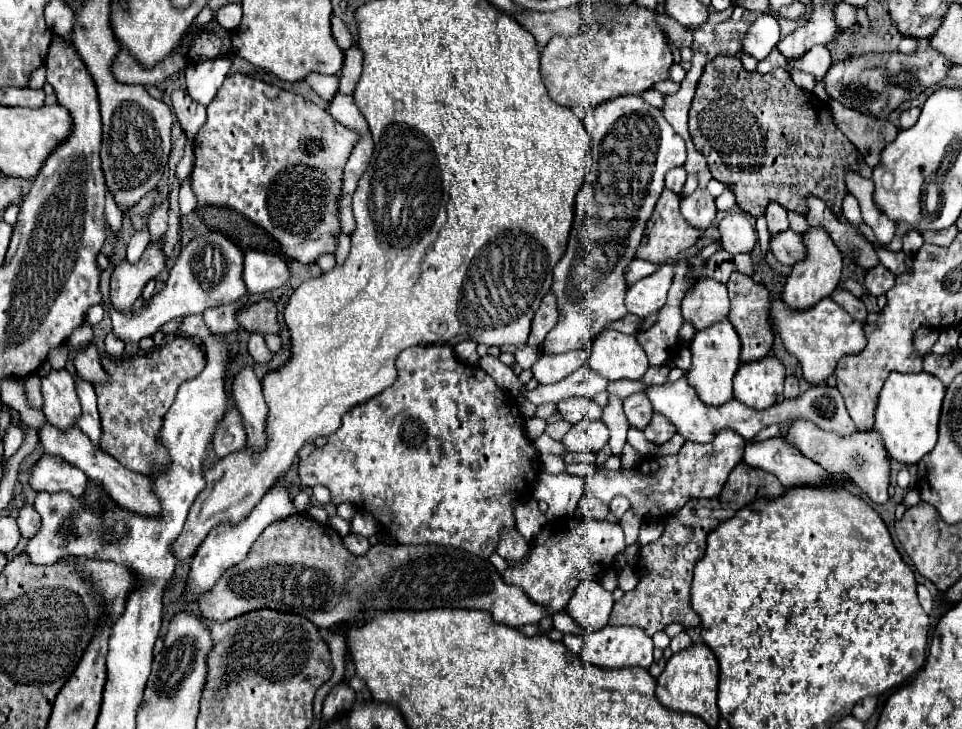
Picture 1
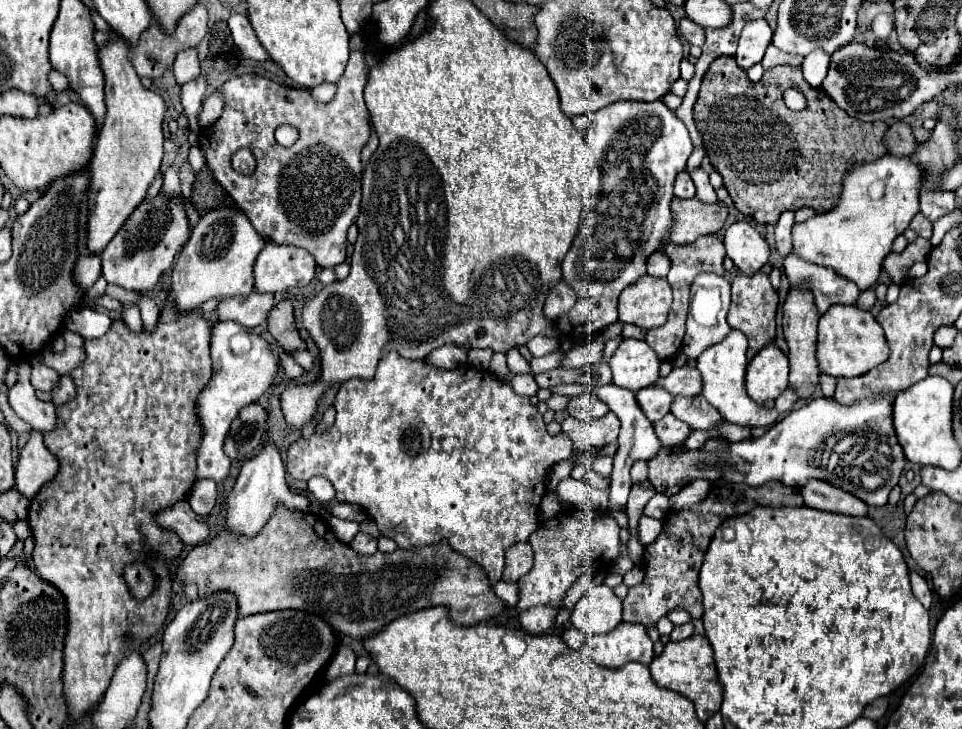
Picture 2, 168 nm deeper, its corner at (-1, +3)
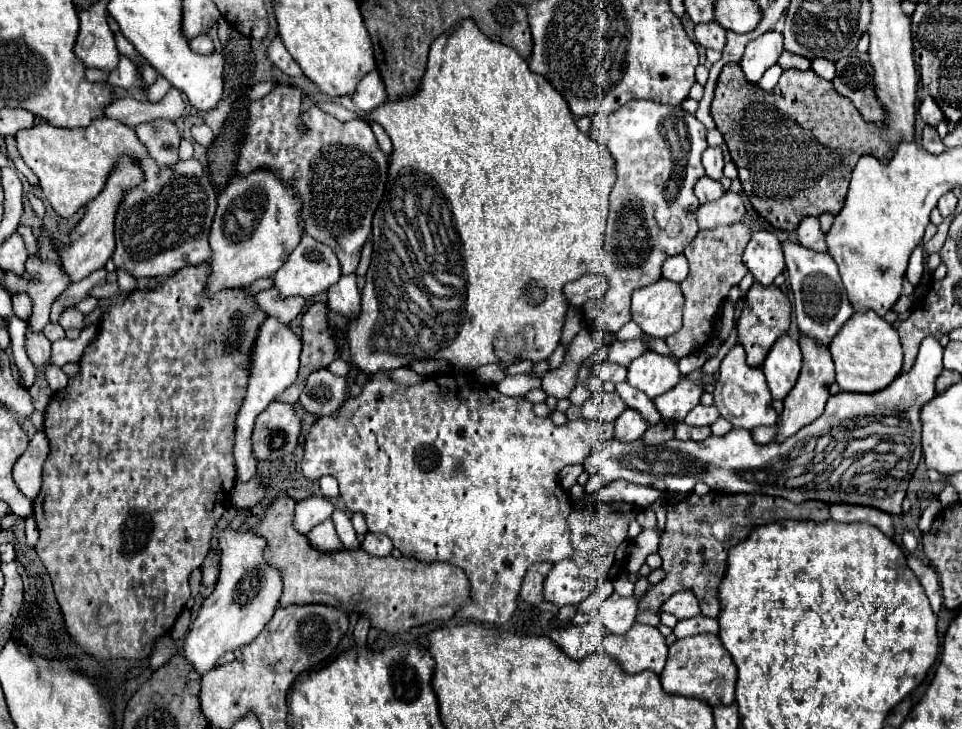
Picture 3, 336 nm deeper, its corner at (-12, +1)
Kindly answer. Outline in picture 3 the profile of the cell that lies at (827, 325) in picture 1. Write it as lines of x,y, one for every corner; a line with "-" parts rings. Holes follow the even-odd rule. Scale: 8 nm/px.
875,311
855,313
831,341
831,357
835,363
837,383
841,391
855,393
877,393
893,383
901,375
903,367
903,349
899,343
897,331
881,319

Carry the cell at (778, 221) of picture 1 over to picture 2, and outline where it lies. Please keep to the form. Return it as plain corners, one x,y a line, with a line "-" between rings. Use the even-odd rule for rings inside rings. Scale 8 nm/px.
784,211
776,223
776,251
786,257
790,253
790,229
794,225
794,211

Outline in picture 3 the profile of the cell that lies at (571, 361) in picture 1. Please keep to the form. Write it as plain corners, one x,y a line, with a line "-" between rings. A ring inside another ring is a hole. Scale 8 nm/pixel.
645,335
631,341
615,341
609,349
609,361
615,361
619,365
629,365
633,359
637,359
647,351
651,351
651,347
647,345

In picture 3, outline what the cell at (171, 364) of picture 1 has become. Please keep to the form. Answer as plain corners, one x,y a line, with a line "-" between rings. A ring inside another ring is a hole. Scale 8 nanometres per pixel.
209,263
197,267
183,267
175,275
171,275
165,283
147,291
133,291
123,303
109,305
101,317
99,333
85,347
79,361
79,375
71,377
67,387
53,393
51,403
45,409
45,435
49,439
49,455
43,465
43,485
39,495
33,501
33,517
39,529
39,541
35,551
43,567
47,569
55,597
61,605
61,613
67,625
67,631
81,649
95,659
109,657
149,657
153,639
171,631
175,619
185,607
189,599
189,575
197,569
207,551
211,549
211,537
217,521
221,519
225,505
231,501
231,491
235,485
235,419
241,409
247,379
251,369
251,351
257,341
257,333
261,323
267,319
265,311
257,305
255,297
241,289
223,289
215,295
207,295
207,279
211,275

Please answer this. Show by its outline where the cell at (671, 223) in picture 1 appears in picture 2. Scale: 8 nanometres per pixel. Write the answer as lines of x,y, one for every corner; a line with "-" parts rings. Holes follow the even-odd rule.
674,197
670,205
674,221
666,241
674,245
688,245
704,235
718,233
728,217
728,209
722,203
704,205
694,197
692,199

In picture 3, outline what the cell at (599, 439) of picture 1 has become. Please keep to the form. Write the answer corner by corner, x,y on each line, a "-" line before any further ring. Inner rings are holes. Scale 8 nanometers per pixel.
625,409
623,415
619,415
619,419
615,421
615,439
617,441
637,441
643,437
643,433
647,431
647,421
643,419
643,415
635,409

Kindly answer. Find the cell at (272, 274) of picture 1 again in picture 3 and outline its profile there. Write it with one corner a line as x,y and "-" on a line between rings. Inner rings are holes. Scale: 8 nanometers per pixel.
303,235
299,247
289,255
289,259
283,263
283,267
275,273
275,287
283,297
299,295
299,297
311,297
317,293
327,291
331,285
335,285
341,277
341,265
337,255
331,247
319,243
311,235

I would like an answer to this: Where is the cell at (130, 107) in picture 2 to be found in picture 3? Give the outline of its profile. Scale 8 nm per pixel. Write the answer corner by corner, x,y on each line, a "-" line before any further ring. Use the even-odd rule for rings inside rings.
123,157
119,159
115,173
111,173
107,187
99,193
99,197
95,197
85,211
85,217
71,229
67,243
61,243
57,247
59,253
59,263
61,269
67,273
69,283
77,283
81,279
85,279
89,273
105,267
107,259
113,255
115,251
115,237
113,237
113,219
115,219
115,207
119,205
119,199
123,199
123,193
129,187
135,187
135,183
139,183
143,177
141,167
131,159
131,157

